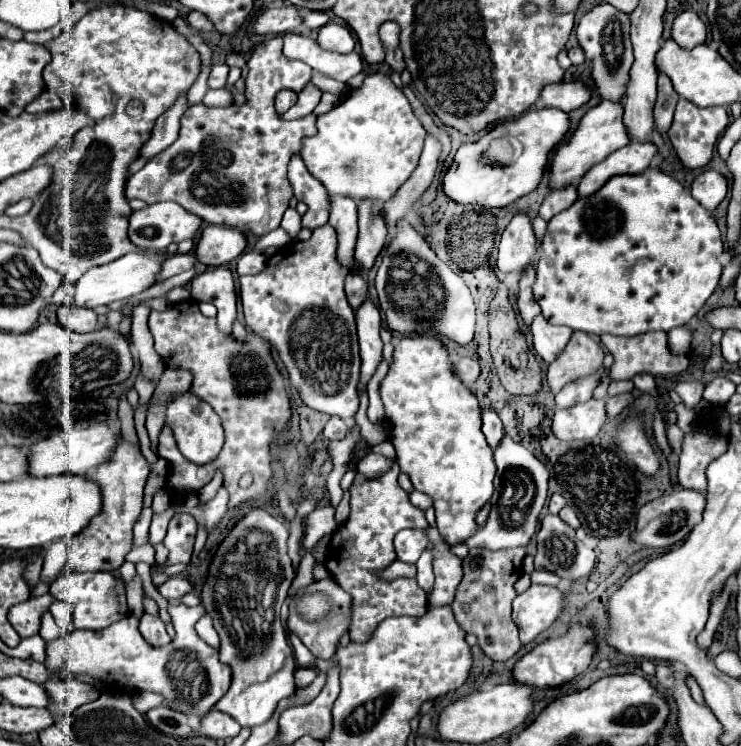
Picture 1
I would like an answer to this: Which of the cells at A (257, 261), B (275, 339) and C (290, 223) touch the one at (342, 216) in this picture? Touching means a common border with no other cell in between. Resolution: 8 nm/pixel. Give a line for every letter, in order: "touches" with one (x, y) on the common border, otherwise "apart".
A: apart
B: touches (336, 248)
C: apart

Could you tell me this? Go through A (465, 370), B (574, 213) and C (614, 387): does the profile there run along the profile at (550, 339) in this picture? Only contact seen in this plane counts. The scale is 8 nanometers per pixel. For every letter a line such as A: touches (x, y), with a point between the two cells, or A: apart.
A: apart
B: touches (556, 324)
C: apart

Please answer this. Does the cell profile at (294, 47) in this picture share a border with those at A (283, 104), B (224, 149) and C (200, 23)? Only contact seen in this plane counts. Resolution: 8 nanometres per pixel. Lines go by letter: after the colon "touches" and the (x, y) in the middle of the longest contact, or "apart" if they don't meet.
A: apart
B: touches (294, 59)
C: apart

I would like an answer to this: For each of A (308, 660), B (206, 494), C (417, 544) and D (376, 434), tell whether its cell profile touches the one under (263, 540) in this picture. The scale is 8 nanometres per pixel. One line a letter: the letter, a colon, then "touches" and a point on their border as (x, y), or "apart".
A: touches (292, 648)
B: apart
C: apart
D: apart

